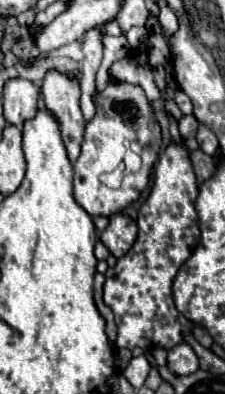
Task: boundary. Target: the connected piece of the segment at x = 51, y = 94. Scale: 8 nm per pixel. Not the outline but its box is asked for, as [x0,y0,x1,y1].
[43,72,85,164]

